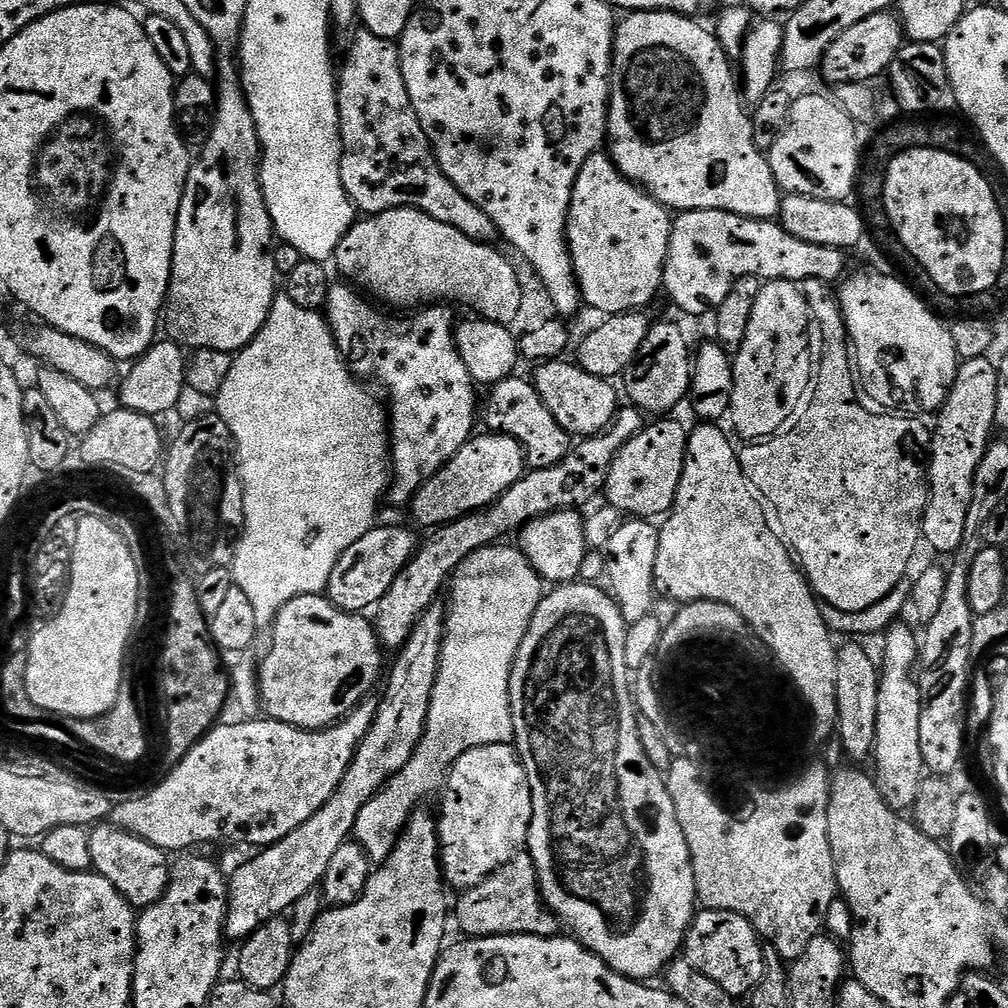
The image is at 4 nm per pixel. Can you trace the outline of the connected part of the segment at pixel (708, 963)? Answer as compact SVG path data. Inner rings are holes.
M704 908L692 918L688 936L684 939L682 956L690 962L690 966L694 966L694 970L702 970L706 978L718 982L726 994L741 998L747 997L758 986L758 982L762 982L764 950L760 935L752 923L742 918L742 914Z

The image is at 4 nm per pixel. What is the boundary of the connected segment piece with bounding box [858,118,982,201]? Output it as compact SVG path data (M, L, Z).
M900 118L897 124L892 124L889 128L884 128L872 140L872 145L867 145L866 155L862 160L862 171L858 176L858 196L864 200L881 199L884 190L884 176L888 173L890 162L894 162L894 158L898 158L898 154L902 154L906 150L914 150L915 148L933 148L934 150L942 150L949 152L955 156L961 156L964 160L973 162L979 161L982 148L978 143L977 137L973 135L967 127L963 128L960 124L948 120L952 118Z

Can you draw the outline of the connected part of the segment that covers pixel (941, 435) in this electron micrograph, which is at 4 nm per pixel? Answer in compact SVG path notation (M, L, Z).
M988 356L970 358L963 361L956 369L956 377L952 389L948 392L946 402L935 417L934 435L928 461L928 487L930 495L924 511L922 525L922 540L925 545L933 548L931 551L955 552L962 546L962 534L966 534L966 514L970 511L970 498L974 494L974 474L978 470L978 462L986 454L988 445L993 439L992 430L997 427L995 422L995 406L997 405L998 370Z

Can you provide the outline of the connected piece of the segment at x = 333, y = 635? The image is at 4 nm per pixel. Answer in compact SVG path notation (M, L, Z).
M327 595L299 596L294 602L286 602L272 623L272 652L258 664L260 703L263 711L273 720L280 720L295 728L307 728L316 732L320 728L331 728L339 724L363 700L369 699L376 679L381 679L380 652L382 645L376 637L376 629L364 621L363 615L344 612L328 601Z

